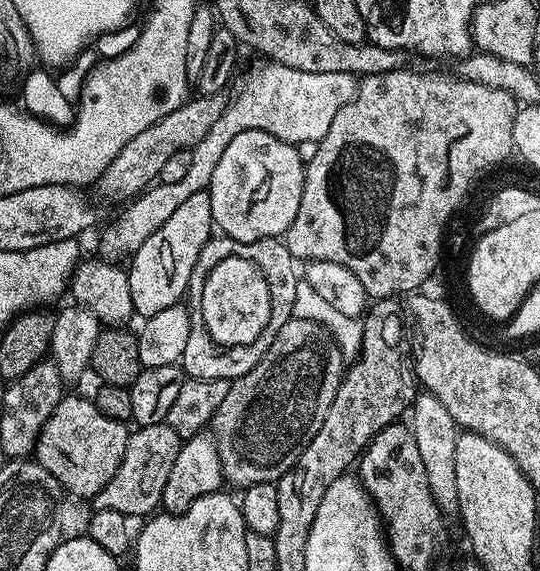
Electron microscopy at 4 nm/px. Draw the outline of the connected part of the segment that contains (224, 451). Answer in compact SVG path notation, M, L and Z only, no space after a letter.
M292 316L290 320L285 322L279 330L277 328L274 330L267 350L263 352L259 362L248 373L235 378L231 382L229 395L225 395L225 400L221 402L221 407L217 407L209 426L209 432L217 443L217 455L221 455L223 476L230 484L232 481L233 484L239 485L238 487L246 487L253 483L278 482L279 478L284 477L294 467L297 459L301 459L305 447L309 447L309 443L313 443L314 437L317 436L317 431L321 431L321 423L325 423L325 415L329 415L329 407L333 407L333 395L337 395L337 387L343 381L345 362L341 347L335 342L335 336L321 323L317 323L313 319L301 319L300 317Z

